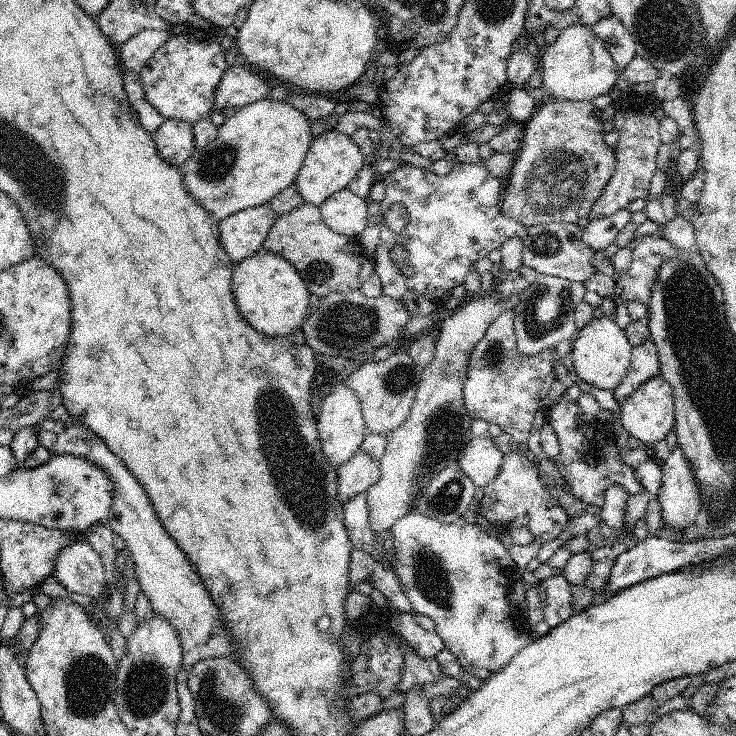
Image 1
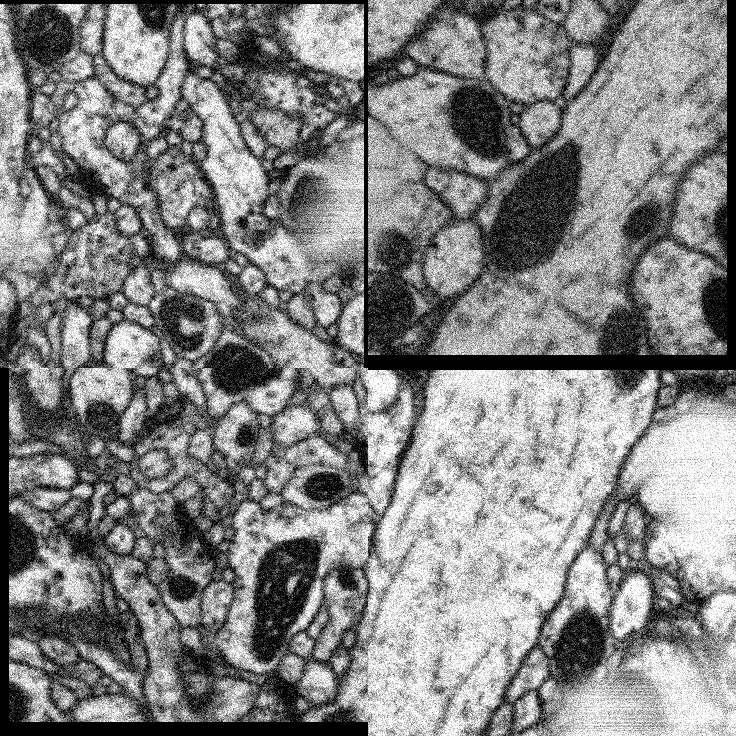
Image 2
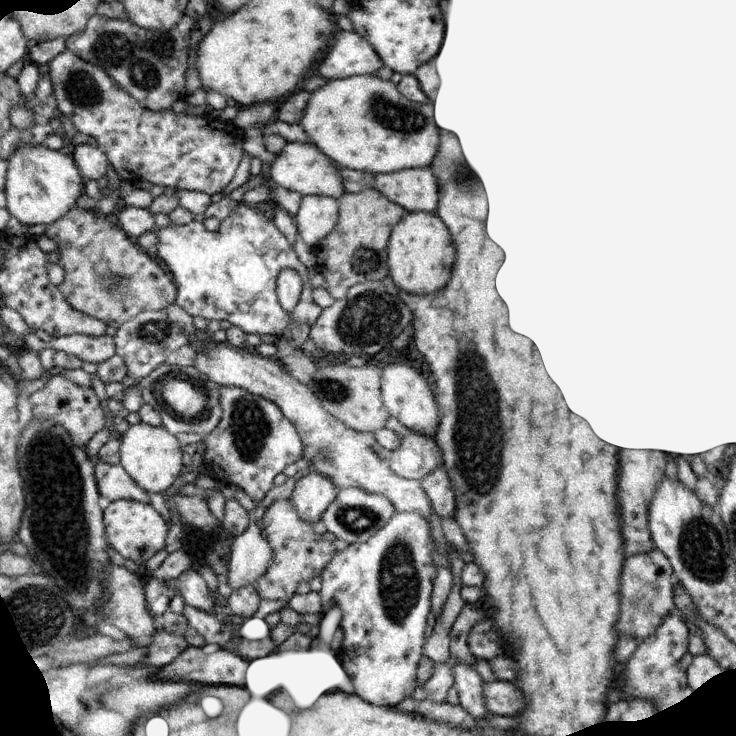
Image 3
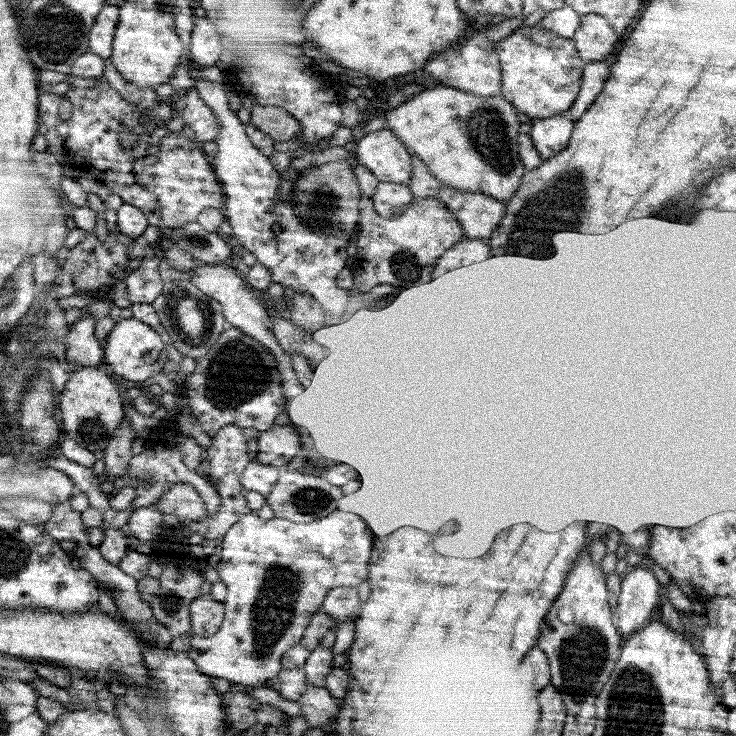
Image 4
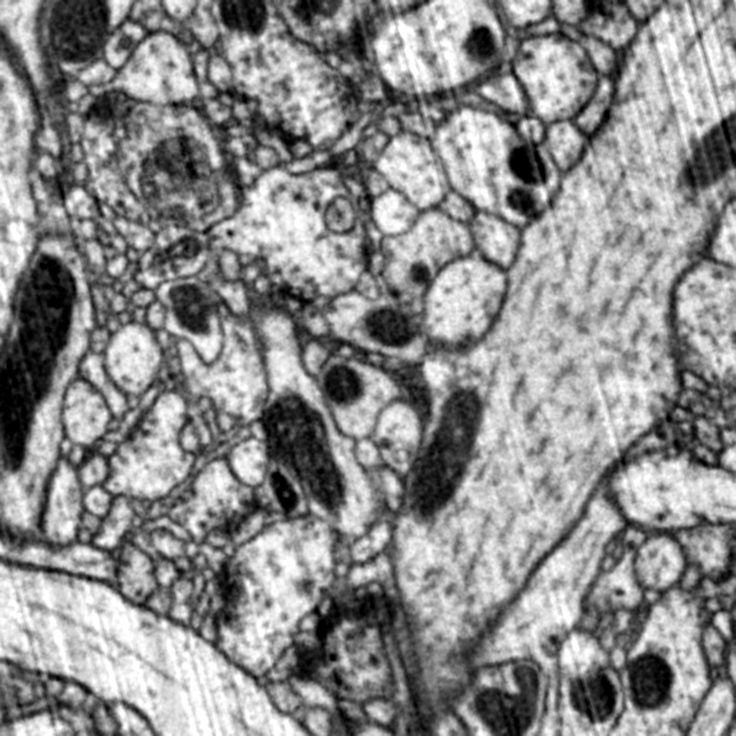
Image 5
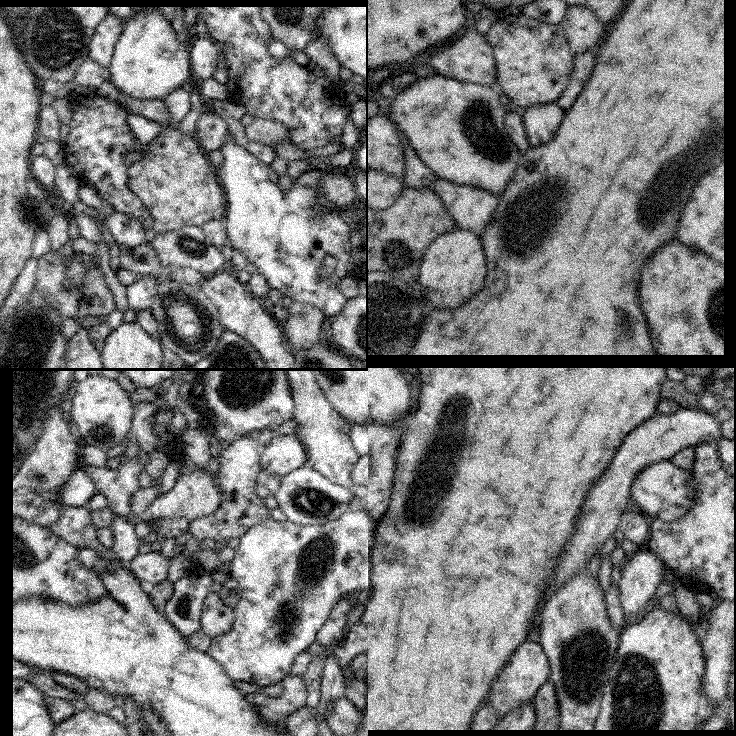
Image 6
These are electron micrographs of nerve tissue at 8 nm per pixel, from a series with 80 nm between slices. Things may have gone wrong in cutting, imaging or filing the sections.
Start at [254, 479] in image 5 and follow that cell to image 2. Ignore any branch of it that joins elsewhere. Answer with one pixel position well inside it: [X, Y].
[295, 424]

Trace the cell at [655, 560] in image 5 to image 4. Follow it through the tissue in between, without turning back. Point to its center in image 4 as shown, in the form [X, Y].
[639, 592]

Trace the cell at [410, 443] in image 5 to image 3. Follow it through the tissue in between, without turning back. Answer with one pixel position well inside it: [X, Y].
[408, 397]

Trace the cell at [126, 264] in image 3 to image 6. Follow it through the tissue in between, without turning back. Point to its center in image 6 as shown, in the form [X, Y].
[179, 184]

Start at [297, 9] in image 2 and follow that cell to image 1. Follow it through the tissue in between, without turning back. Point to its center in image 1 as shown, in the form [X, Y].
[309, 43]

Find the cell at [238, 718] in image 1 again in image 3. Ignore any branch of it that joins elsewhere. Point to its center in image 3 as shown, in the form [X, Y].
[648, 584]

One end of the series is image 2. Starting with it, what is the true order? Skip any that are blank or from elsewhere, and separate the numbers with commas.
2, 4, 6, 3, 1, 5

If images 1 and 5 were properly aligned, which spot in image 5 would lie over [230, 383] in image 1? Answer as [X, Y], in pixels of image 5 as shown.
[505, 383]

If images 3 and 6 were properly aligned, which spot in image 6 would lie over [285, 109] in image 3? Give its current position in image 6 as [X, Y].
[395, 85]

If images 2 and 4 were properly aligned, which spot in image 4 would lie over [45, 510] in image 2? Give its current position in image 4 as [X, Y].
[37, 525]

